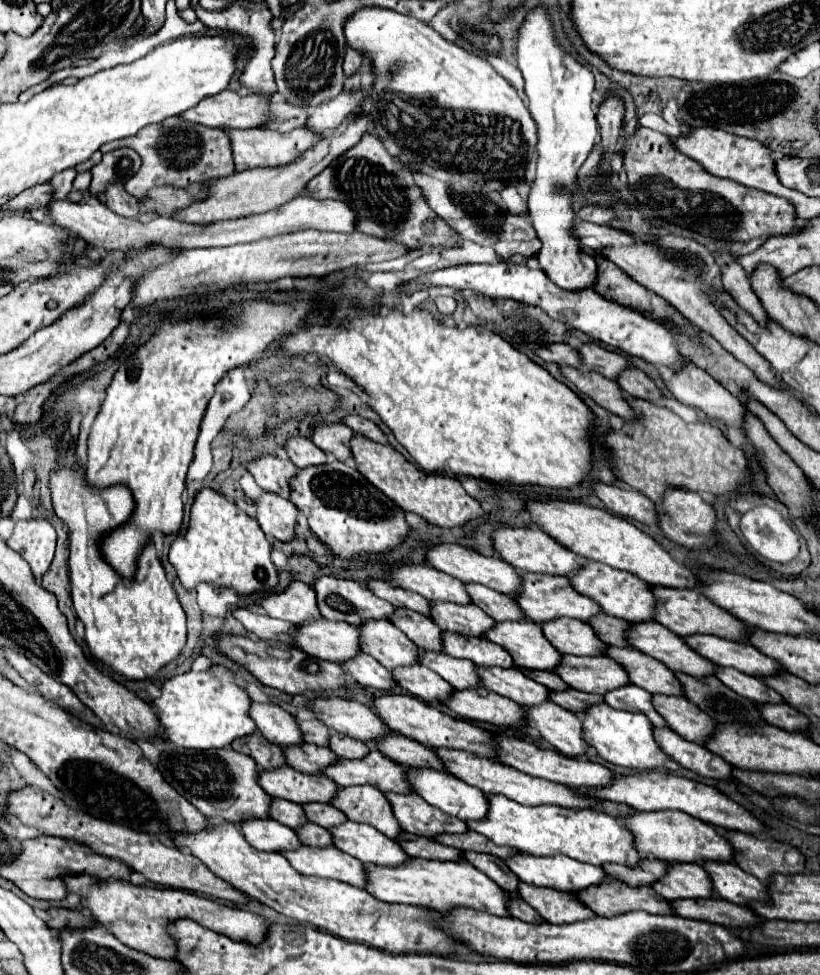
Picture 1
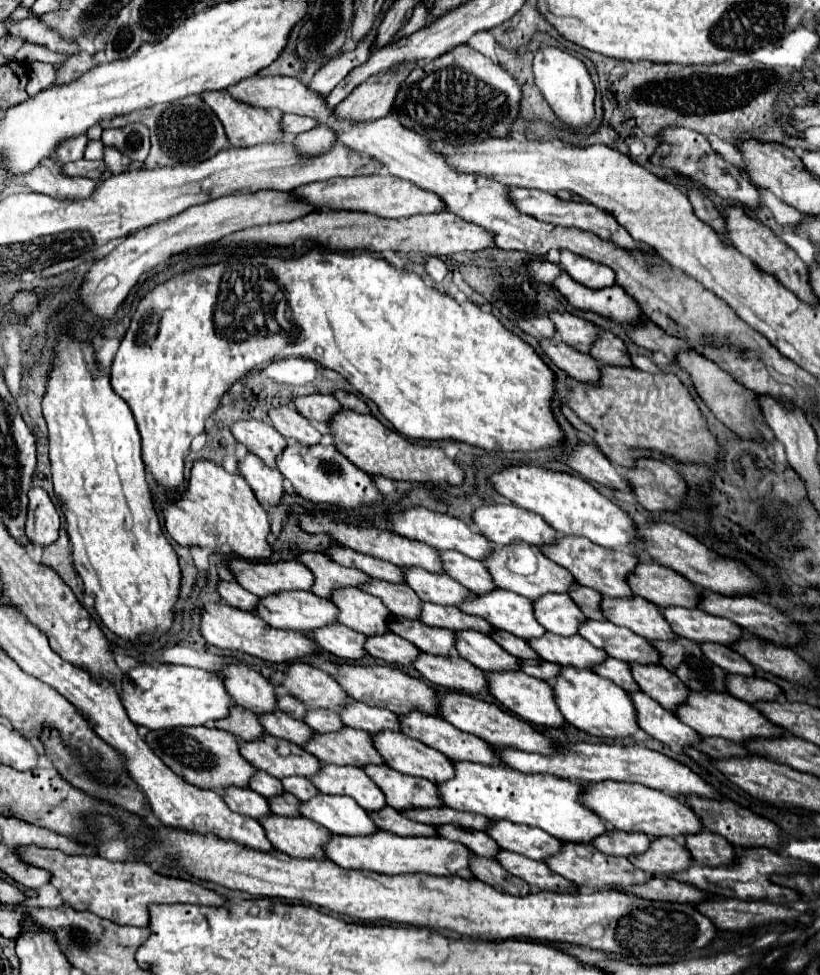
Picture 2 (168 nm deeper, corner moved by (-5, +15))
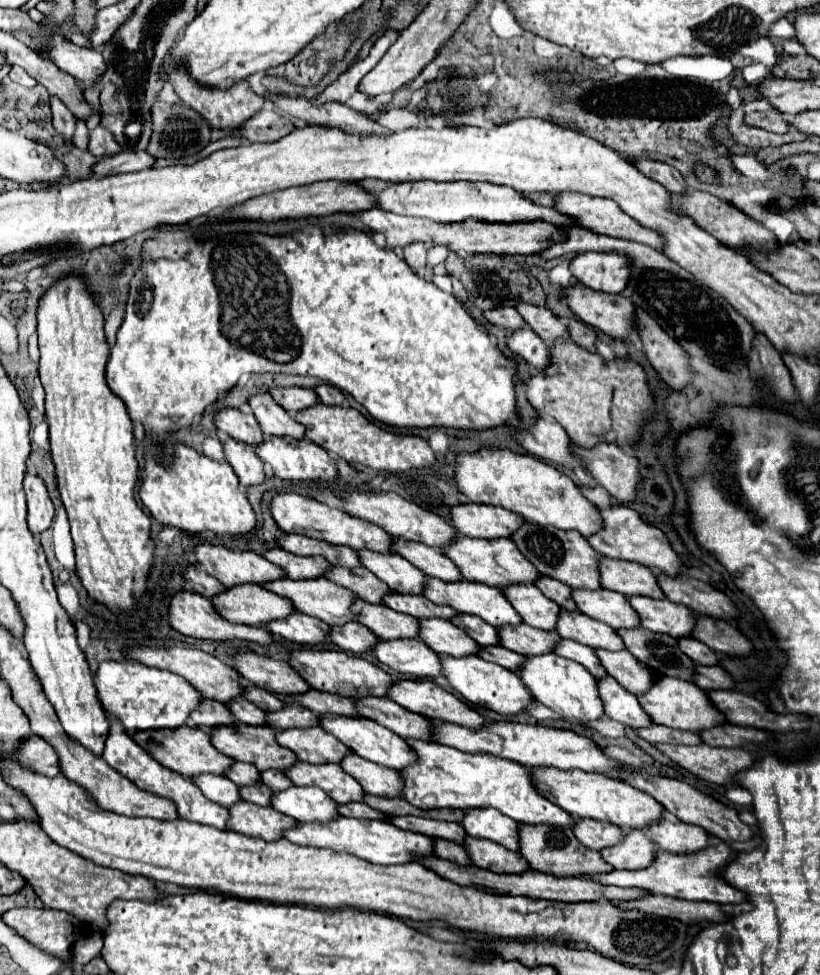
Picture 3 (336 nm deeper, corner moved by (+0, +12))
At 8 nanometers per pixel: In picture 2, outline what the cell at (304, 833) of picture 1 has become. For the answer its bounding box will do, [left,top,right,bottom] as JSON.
[267,793,299,817]

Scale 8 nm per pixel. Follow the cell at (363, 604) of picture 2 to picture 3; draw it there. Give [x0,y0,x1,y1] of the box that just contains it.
[262,578,356,626]

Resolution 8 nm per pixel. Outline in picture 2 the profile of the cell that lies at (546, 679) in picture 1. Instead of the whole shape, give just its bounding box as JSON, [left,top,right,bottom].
[491,629,539,659]

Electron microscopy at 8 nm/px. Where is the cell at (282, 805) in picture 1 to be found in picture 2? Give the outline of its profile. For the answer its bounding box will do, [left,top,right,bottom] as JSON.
[249,771,283,797]

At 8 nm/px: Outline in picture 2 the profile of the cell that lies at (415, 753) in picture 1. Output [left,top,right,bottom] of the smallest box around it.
[339,703,399,733]

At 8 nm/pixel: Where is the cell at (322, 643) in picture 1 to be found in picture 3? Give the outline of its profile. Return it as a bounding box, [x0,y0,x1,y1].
[212,584,296,626]

